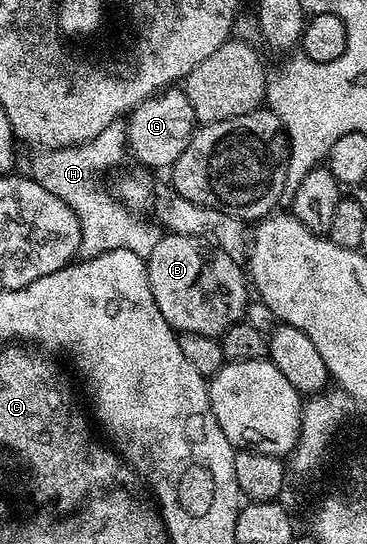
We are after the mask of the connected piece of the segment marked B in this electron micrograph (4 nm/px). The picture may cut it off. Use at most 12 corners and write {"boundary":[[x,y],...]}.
{"boundary":[[163,233],[146,258],[179,335],[221,339],[247,317],[243,267]]}

